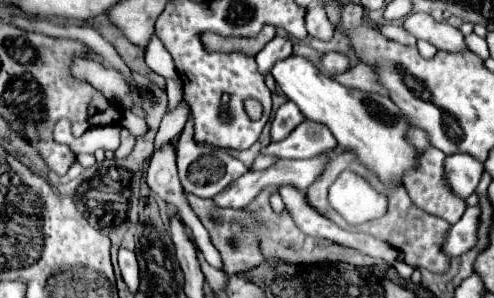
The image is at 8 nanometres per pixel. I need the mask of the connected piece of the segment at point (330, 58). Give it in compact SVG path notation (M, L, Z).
M325 52L325 54L321 54L319 64L321 64L321 70L323 70L325 74L337 74L337 72L349 70L349 60L347 60L347 56L343 56L343 54L339 54L339 52Z

